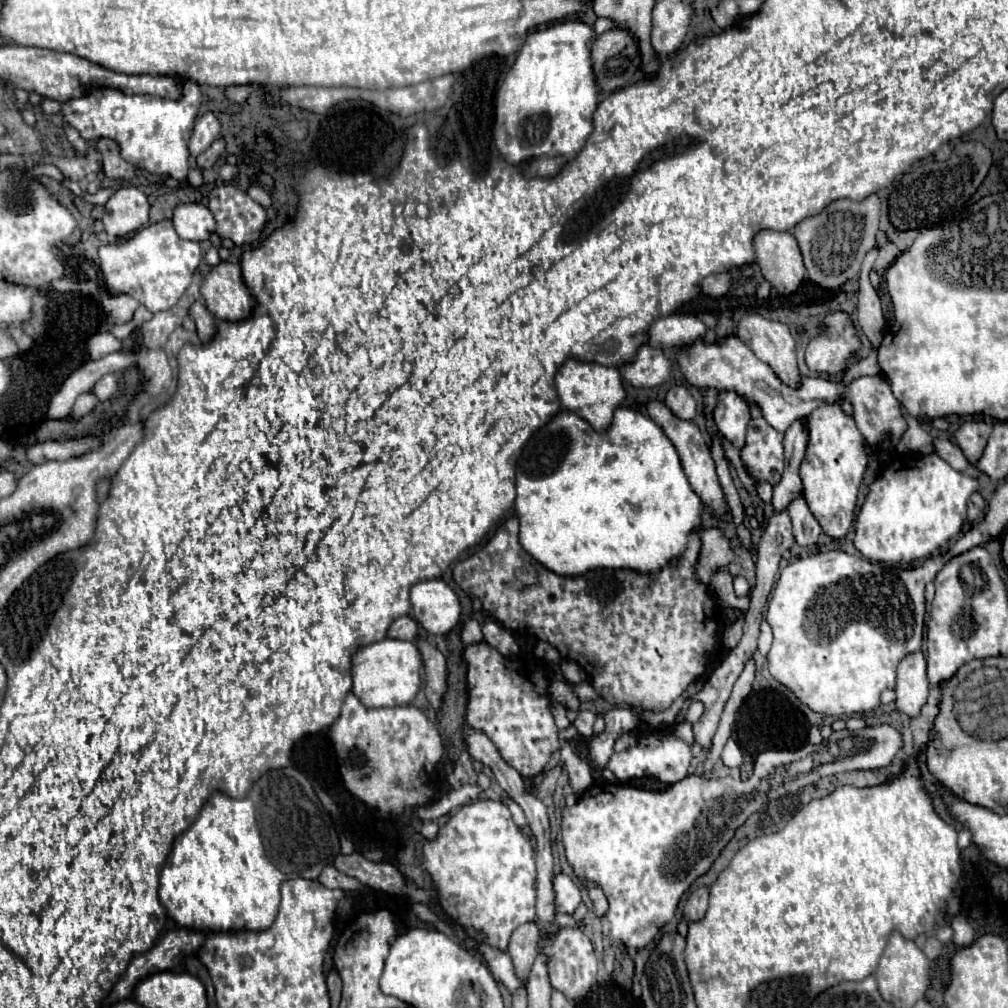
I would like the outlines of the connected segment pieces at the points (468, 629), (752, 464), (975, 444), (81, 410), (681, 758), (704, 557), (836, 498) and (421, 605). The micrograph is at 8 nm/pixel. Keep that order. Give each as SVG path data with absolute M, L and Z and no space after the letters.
M468 620L462 628L462 642L464 644L478 644L478 642L484 642L484 634L482 634L482 628L476 620Z
M750 402L750 424L746 432L746 442L740 448L740 458L744 468L758 480L776 486L784 470L784 450L782 434L766 424L760 408Z
M966 422L956 430L954 442L966 456L968 464L974 466L980 460L990 432L992 432L992 426L986 422Z
M84 392L84 394L80 394L78 400L76 400L76 404L74 404L72 416L74 416L74 418L80 418L80 416L88 414L88 410L92 410L92 406L96 406L96 402L98 402L98 398L96 398L94 392Z
M658 730L652 734L644 734L636 746L624 752L614 752L608 760L608 768L622 782L632 780L632 778L642 778L642 776L654 776L660 782L674 784L688 774L690 760L692 760L692 748L686 742L682 742L680 738L674 738L672 732L668 730Z
M718 528L700 532L700 542L702 542L702 550L696 562L696 578L704 586L708 586L712 580L712 574L718 568L726 566L734 558L734 552Z
M820 406L808 416L808 450L800 466L804 500L830 538L844 538L852 526L858 488L868 464L862 440L854 418L846 416L840 406Z
M424 580L410 590L412 616L432 636L448 634L460 620L458 596L444 580Z

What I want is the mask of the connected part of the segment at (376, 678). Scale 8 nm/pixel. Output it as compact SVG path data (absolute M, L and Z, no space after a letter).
M384 638L380 642L372 642L368 646L358 648L358 652L354 654L354 658L352 658L352 678L354 678L352 692L368 708L410 704L422 682L420 670L422 670L422 656L414 642Z

